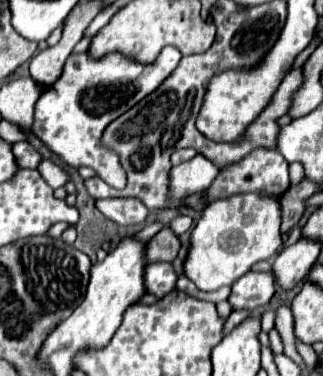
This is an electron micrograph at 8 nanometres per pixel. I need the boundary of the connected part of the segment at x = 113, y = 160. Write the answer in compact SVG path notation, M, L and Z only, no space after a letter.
M164 47L150 65L126 59L126 55L104 55L90 57L88 51L74 53L68 57L60 79L46 87L36 103L36 121L32 133L56 155L60 155L72 167L92 167L98 177L110 187L122 189L126 185L126 173L120 165L118 153L100 145L102 133L110 121L118 119L140 99L152 93L180 63L176 47Z

